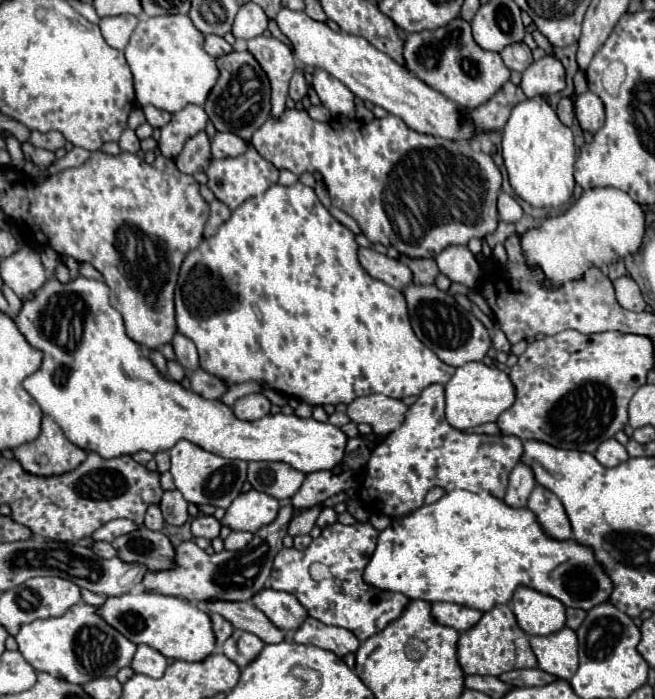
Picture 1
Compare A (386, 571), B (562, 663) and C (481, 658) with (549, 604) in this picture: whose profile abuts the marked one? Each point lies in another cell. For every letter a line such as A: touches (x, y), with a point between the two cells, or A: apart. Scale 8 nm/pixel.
A: touches (540, 592)
B: touches (548, 634)
C: touches (517, 622)

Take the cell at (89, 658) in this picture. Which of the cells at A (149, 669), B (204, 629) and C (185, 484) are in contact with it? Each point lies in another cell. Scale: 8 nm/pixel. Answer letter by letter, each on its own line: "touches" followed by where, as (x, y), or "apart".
A: touches (133, 656)
B: touches (115, 628)
C: apart

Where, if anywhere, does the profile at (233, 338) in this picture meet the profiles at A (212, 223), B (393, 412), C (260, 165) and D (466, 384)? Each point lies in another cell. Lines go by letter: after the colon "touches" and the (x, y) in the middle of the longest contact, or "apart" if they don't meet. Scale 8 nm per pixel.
A: touches (220, 227)
B: touches (374, 393)
C: touches (254, 196)
D: touches (450, 377)

